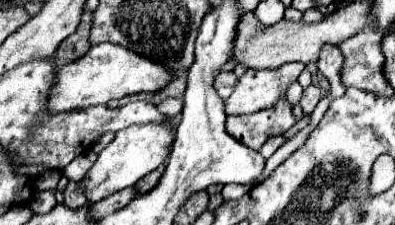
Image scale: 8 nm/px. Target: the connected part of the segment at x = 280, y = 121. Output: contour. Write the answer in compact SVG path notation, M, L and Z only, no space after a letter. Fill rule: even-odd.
M281 96L273 108L265 108L245 116L227 116L225 126L233 138L253 150L259 150L267 138L285 134L295 122L297 118L293 116L291 104Z

